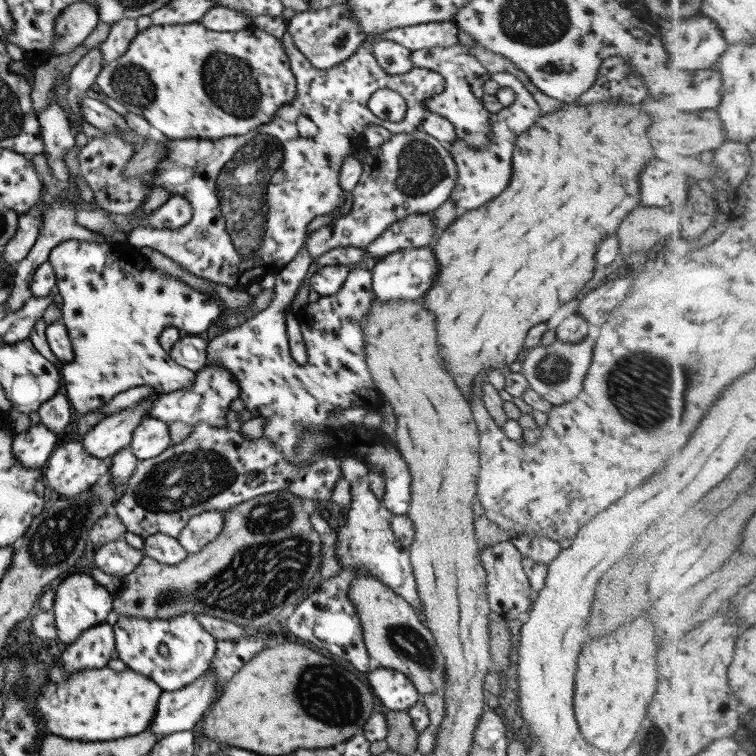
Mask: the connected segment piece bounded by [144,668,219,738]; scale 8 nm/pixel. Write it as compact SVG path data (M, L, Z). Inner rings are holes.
M207 668L201 676L195 678L193 682L183 686L182 689L172 691L161 691L155 713L151 718L151 723L146 727L144 732L150 733L157 738L172 734L173 732L182 732L191 730L199 718L211 705L213 692L219 692L215 684L215 674L211 668Z

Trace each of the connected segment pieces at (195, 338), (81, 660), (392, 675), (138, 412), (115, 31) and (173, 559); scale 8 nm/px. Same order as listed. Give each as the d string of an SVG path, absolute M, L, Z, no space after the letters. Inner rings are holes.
M186 334L174 342L169 349L168 358L195 374L207 360L205 348L207 348L207 341L200 338L199 335Z
M99 623L84 630L71 643L61 647L59 660L65 673L77 669L98 669L107 667L114 651L114 632L108 623Z
M374 665L366 678L379 709L405 711L420 698L411 681L397 670Z
M153 392L132 407L101 419L81 437L83 450L95 458L106 460L121 447L129 445L133 429L145 418L145 411L151 399L155 399L155 395L159 395L159 392Z
M121 17L119 21L113 21L109 25L109 34L107 34L107 38L99 46L101 57L103 57L101 67L123 55L127 45L129 45L134 35L138 32L135 19Z
M161 533L145 537L142 552L143 555L164 565L177 565L189 554L183 550L183 546L177 542L176 538Z

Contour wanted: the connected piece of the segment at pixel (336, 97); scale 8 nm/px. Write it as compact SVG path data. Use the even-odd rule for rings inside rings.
M449 21L429 22L404 27L385 29L381 34L371 34L359 44L347 59L329 67L319 69L303 58L301 51L295 47L288 32L284 32L280 42L288 58L290 71L295 80L295 97L275 111L275 116L267 124L262 124L238 137L221 137L217 140L188 139L167 140L167 154L159 162L156 170L146 176L146 186L165 187L169 196L183 195L191 205L192 217L185 225L175 229L142 229L130 230L124 238L129 245L147 247L165 255L183 267L186 271L210 281L211 284L228 286L230 289L244 289L257 284L263 274L283 269L301 248L306 236L306 226L318 216L335 214L337 217L347 214L351 208L351 194L339 187L339 173L341 161L351 155L351 148L364 150L365 125L377 125L386 128L391 133L411 132L416 129L429 110L423 105L434 94L443 91L445 81L437 72L427 68L411 68L405 74L387 74L377 64L371 44L374 41L389 40L407 47L409 50L425 47L449 47L458 43L457 28ZM379 88L394 90L403 98L407 112L398 122L379 119L367 109L367 100L371 93ZM299 114L304 114L309 122L315 126L314 136L300 136L297 133L296 123Z

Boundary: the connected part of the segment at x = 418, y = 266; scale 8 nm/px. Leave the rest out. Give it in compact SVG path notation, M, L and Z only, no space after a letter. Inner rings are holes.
M431 246L401 250L381 257L370 271L371 290L377 303L417 301L431 288L436 276L436 261Z

